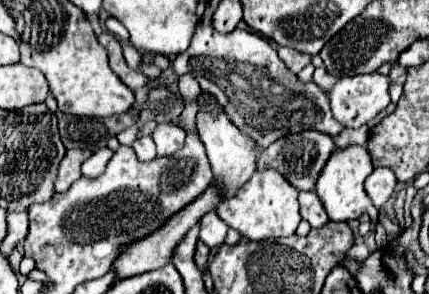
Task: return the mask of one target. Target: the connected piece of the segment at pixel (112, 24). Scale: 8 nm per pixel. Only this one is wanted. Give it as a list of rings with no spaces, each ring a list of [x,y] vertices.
[[[109,17],[106,21],[106,27],[110,33],[118,37],[121,40],[129,39],[129,33],[127,29],[115,18]]]

